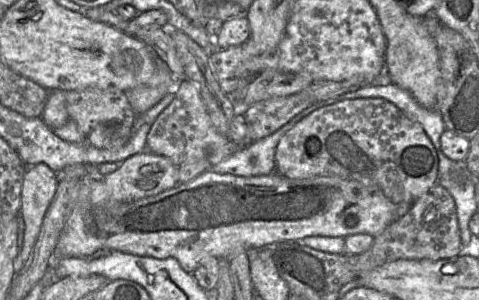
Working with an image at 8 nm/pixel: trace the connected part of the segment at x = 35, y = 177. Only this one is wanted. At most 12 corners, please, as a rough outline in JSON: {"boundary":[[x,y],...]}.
{"boundary":[[45,163],[25,173],[19,213],[25,237],[16,274],[33,255],[58,174]]}

